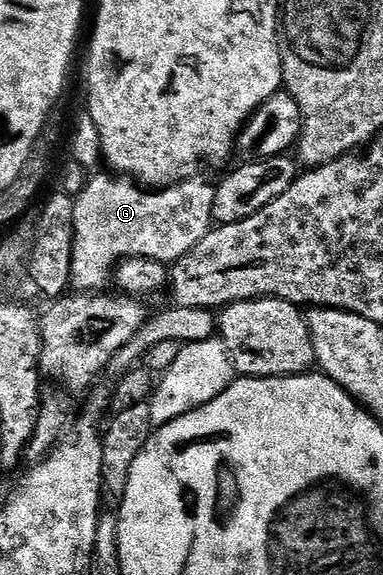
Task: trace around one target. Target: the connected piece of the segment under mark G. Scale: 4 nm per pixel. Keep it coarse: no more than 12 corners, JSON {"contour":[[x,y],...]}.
{"contour":[[96,175],[73,199],[69,285],[123,259],[178,262],[212,228],[215,187]]}

